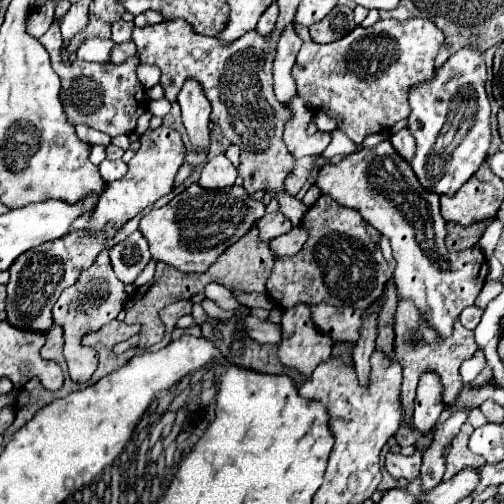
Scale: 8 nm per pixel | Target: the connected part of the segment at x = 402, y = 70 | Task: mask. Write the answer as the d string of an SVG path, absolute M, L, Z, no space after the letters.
M408 19L408 21L378 21L372 27L356 27L348 37L342 37L340 41L318 45L314 41L304 43L298 51L292 77L296 81L300 97L312 103L316 111L324 111L332 119L336 119L338 129L344 131L350 141L362 143L364 137L372 133L380 133L386 129L392 129L394 123L406 119L410 115L408 105L408 93L410 87L430 81L434 77L434 57L444 43L442 31L432 25L432 21L424 19Z

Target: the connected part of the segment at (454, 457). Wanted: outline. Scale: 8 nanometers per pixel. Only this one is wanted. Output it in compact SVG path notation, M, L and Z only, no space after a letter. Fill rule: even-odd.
M464 423L460 433L454 437L454 441L450 443L450 451L446 453L446 473L444 473L444 479L450 479L452 475L456 475L458 471L462 471L464 467L470 467L470 465L484 465L484 457L480 455L474 455L470 449L468 449L468 437L472 435L474 427L470 423Z

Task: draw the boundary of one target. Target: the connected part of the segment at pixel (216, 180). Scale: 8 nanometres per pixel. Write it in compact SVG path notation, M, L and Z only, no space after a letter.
M216 155L204 165L198 183L204 189L224 189L224 187L232 187L236 177L238 177L238 173L236 173L234 165L228 161L228 157Z

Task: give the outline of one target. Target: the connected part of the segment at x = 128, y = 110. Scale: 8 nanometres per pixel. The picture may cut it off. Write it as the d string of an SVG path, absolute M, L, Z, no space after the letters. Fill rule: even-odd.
M56 21L50 25L50 29L38 41L46 47L52 67L62 81L60 101L62 101L68 121L72 125L86 123L102 133L108 133L110 137L134 133L140 115L144 113L144 109L148 111L148 99L144 95L144 87L136 77L136 67L140 63L138 53L124 63L114 63L110 59L103 63L74 60L66 66L60 57L62 33L60 33L60 27L56 25Z

